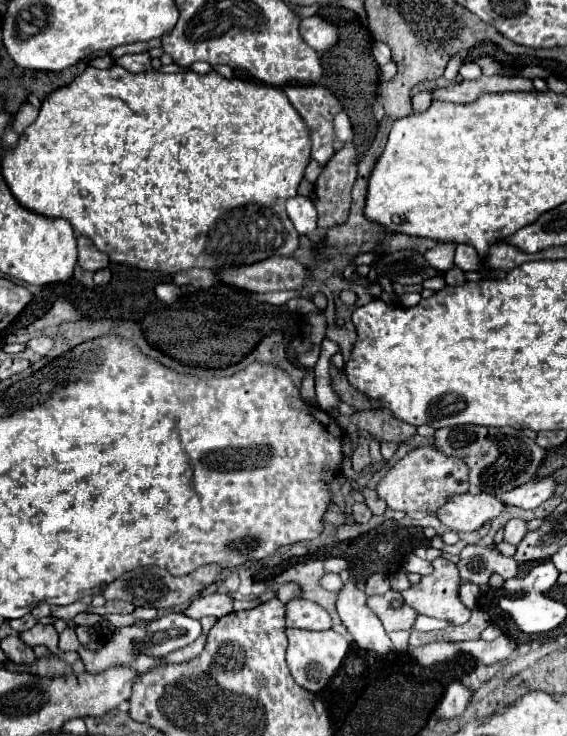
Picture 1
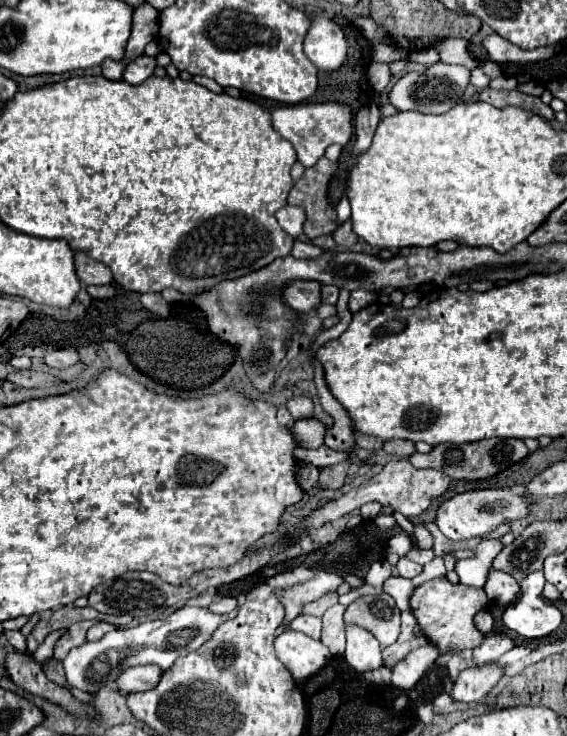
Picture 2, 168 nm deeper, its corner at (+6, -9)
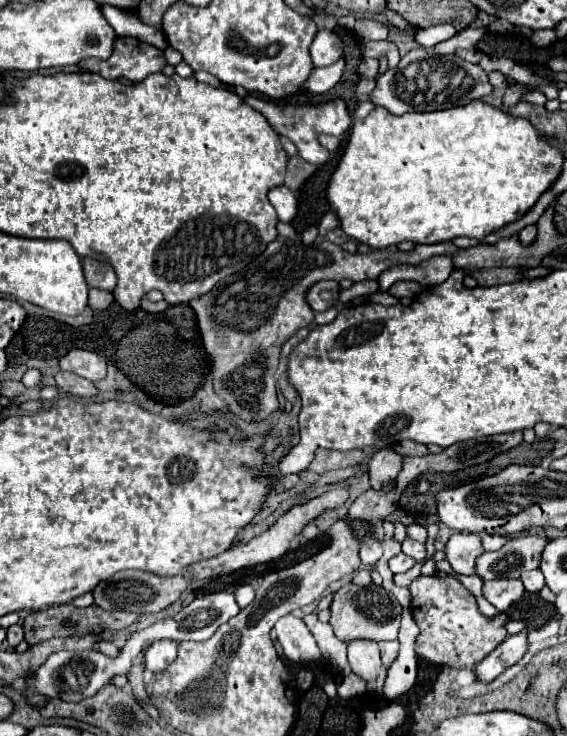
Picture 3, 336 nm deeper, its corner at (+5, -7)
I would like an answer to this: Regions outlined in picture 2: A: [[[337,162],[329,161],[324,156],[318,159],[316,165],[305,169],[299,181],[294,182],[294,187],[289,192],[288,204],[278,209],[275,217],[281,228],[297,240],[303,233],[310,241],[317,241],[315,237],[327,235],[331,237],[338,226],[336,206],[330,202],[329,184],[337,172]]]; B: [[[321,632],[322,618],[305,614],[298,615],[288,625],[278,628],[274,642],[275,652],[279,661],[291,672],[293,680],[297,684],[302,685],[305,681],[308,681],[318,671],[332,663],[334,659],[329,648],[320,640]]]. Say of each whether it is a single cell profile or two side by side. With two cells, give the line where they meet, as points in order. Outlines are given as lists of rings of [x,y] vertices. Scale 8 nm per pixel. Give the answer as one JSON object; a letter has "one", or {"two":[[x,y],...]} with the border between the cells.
{"A":{"two":[[287,204],[295,204],[304,211],[304,232]]},"B":{"two":[[277,634],[285,629],[299,630],[319,640]]}}

